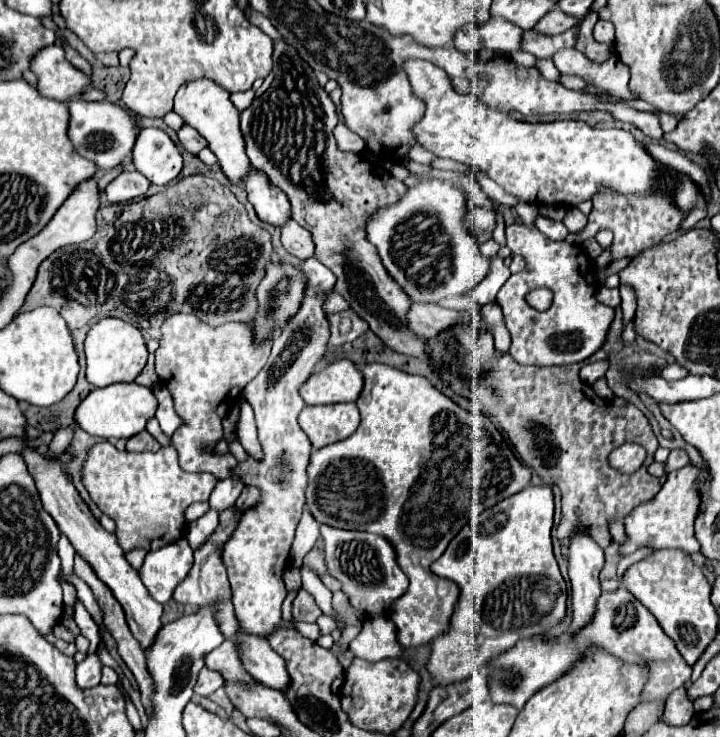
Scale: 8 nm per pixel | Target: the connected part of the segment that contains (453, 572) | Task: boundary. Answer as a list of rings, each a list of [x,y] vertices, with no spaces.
[[[527,486],[521,492],[505,498],[493,508],[483,510],[477,518],[469,520],[461,532],[451,540],[441,558],[431,564],[431,572],[453,580],[461,594],[451,616],[451,628],[433,640],[429,658],[429,672],[439,684],[451,684],[469,676],[471,662],[485,666],[495,654],[513,648],[517,640],[533,638],[557,626],[565,618],[567,588],[559,572],[551,546],[553,526],[553,492],[549,486]]]

